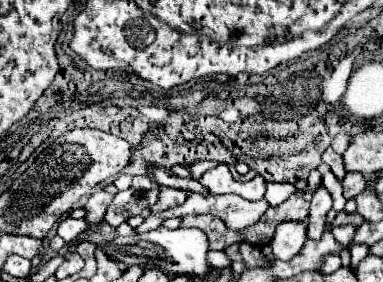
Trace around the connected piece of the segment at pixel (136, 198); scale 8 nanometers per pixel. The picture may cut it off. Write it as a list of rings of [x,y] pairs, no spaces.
[[[134,177],[130,189],[116,193],[110,203],[104,221],[112,227],[124,223],[130,215],[140,215],[142,209],[150,209],[160,197],[160,185],[150,177]]]

